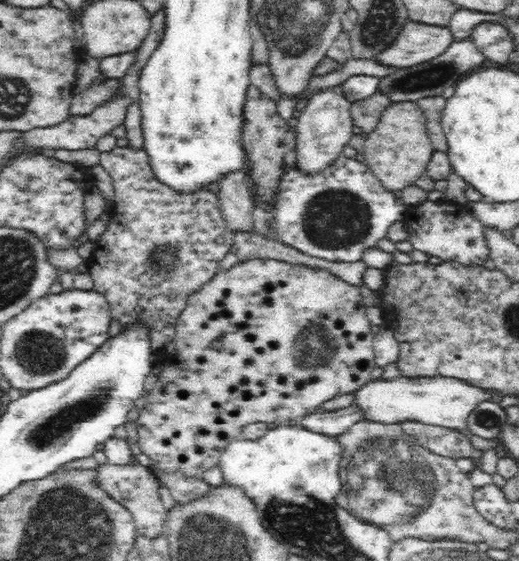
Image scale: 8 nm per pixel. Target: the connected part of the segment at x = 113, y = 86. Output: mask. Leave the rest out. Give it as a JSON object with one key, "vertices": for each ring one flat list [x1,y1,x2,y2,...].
{"vertices":[[106,80,82,90,71,98,69,113,72,116,90,114,101,102,108,100,117,91,118,87,119,80]]}

